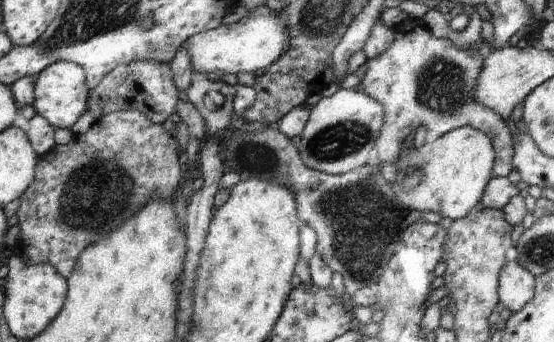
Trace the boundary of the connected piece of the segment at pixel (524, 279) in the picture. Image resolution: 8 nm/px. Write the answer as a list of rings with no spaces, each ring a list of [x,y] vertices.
[[[516,260],[506,261],[498,270],[497,298],[508,312],[518,312],[533,294],[534,277],[518,266]]]

